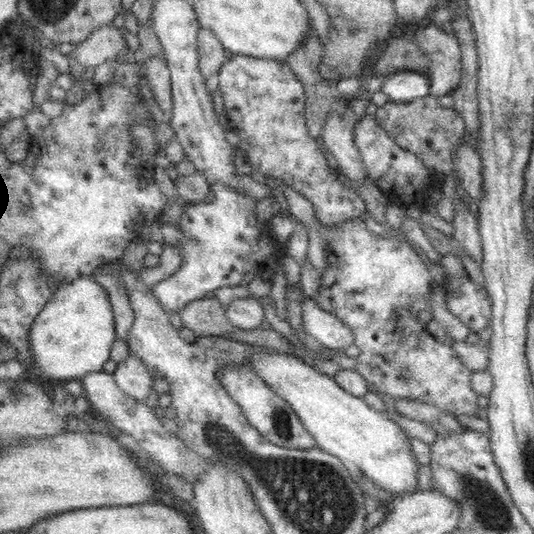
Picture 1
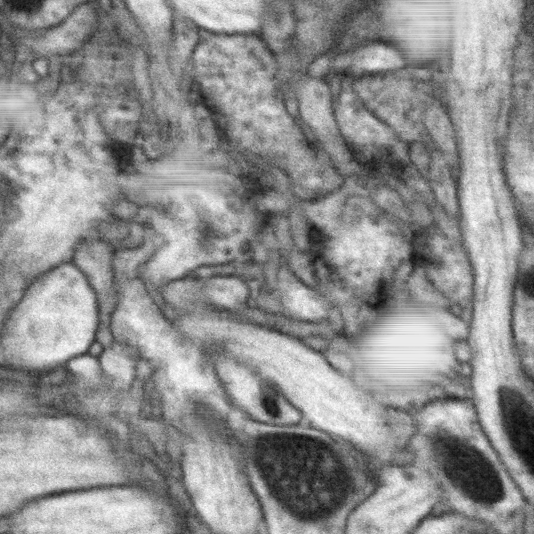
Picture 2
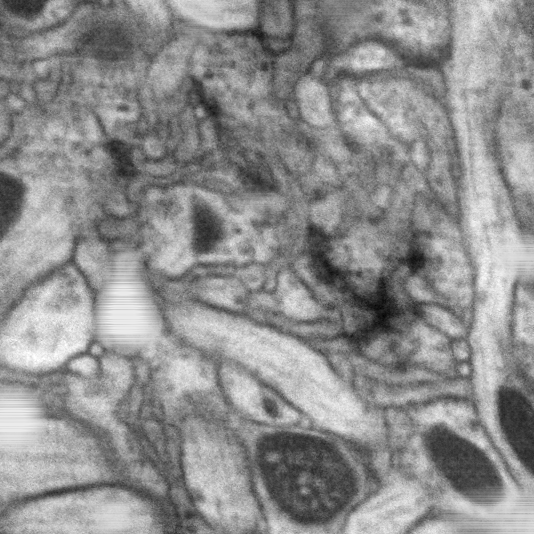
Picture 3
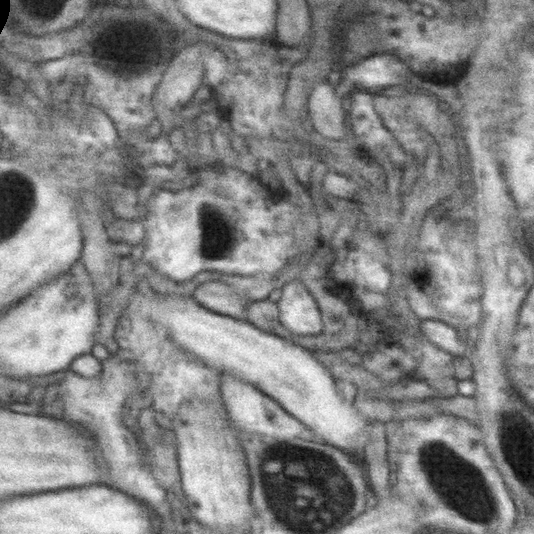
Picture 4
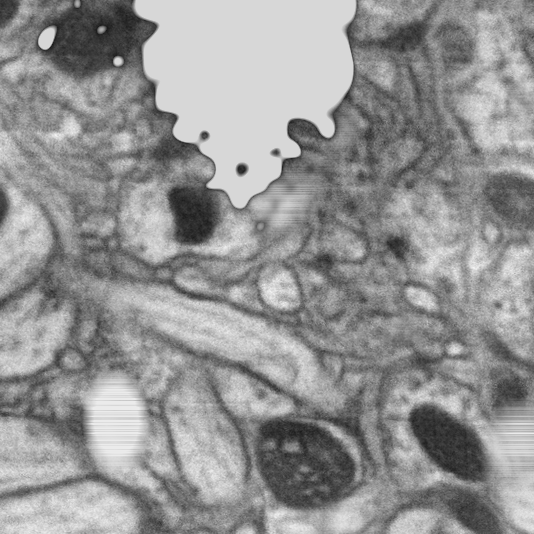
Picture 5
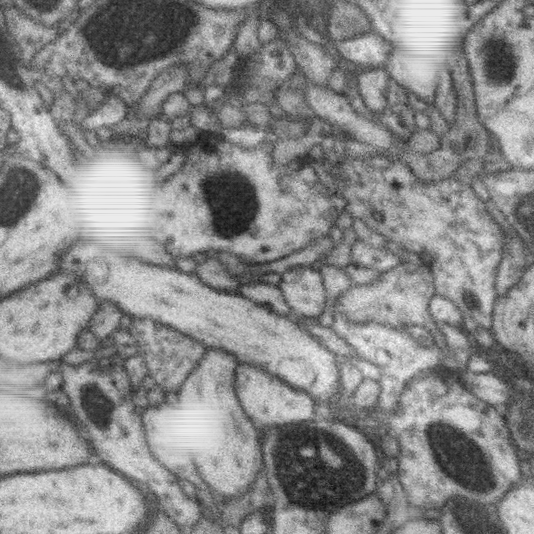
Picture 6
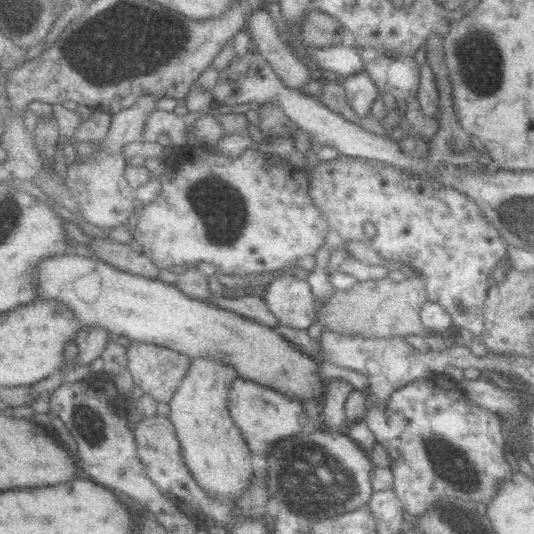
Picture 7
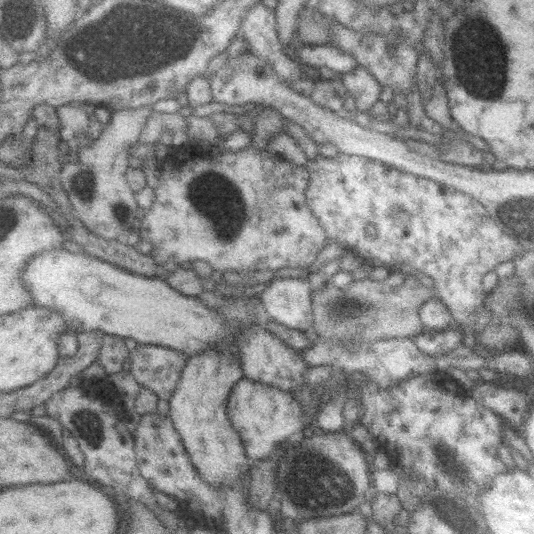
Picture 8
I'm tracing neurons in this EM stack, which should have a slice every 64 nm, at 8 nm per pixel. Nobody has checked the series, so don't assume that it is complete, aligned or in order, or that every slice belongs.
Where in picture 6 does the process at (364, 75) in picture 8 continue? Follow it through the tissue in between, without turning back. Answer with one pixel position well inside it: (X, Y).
(373, 85)

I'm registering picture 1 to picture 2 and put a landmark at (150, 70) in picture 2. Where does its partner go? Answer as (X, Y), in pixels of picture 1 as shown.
(174, 90)

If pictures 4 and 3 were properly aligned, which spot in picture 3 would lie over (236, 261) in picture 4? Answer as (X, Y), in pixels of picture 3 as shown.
(229, 253)

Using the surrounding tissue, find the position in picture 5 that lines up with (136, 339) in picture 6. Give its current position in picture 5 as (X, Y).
(114, 350)

